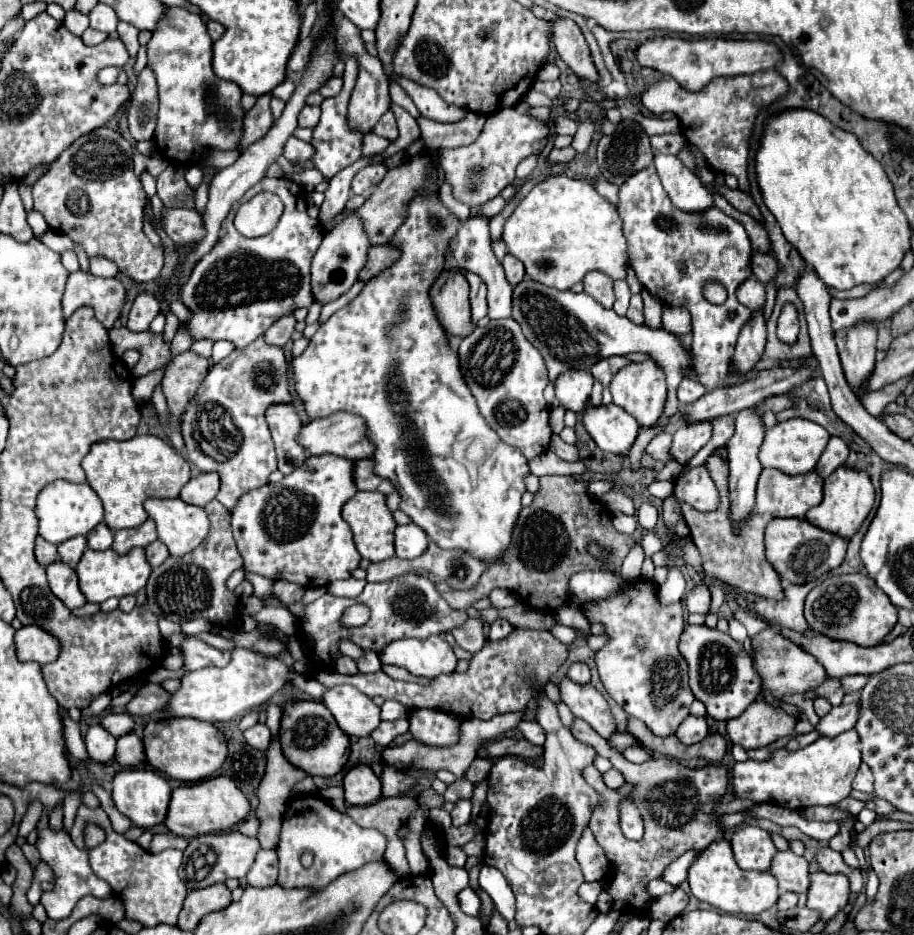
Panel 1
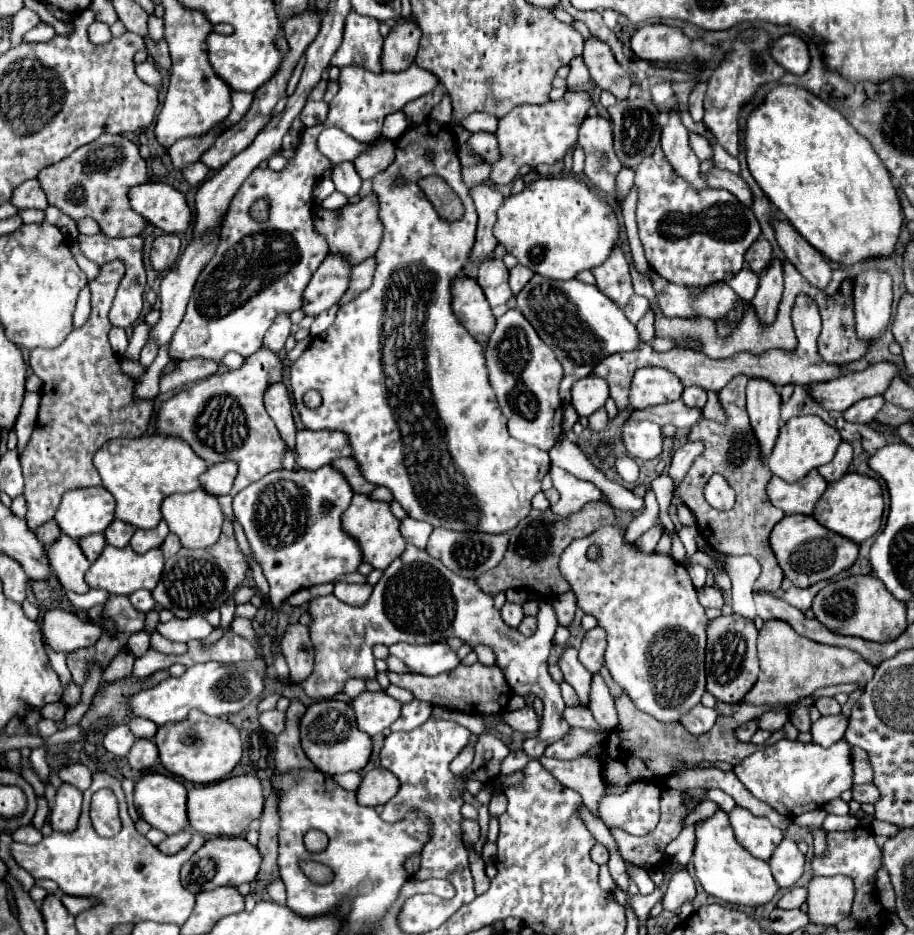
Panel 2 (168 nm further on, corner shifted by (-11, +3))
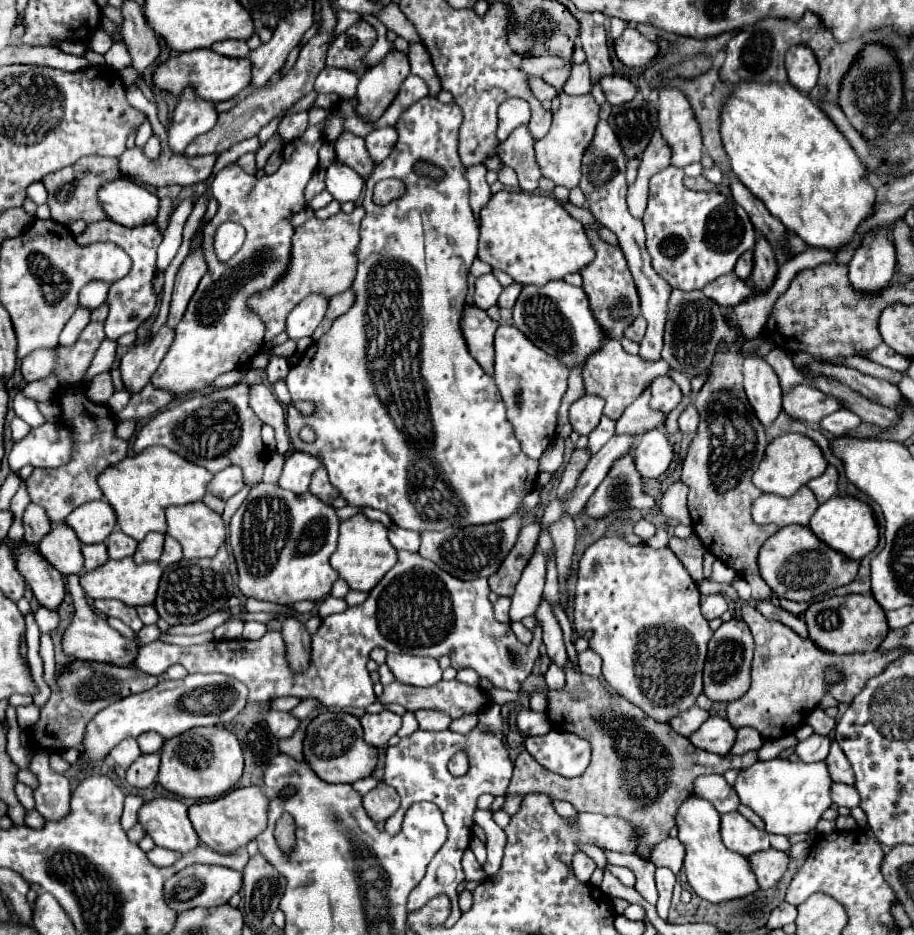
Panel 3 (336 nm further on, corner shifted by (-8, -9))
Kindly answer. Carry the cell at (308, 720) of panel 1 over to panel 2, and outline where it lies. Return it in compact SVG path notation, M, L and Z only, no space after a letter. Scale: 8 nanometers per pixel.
M324 699L312 703L300 721L300 739L302 739L302 749L312 761L312 765L328 775L360 771L366 767L372 753L370 735L358 729L350 703L340 699Z

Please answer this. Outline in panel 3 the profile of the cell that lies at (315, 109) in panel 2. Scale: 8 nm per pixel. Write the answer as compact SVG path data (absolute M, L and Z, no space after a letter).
M307 111L301 113L293 113L285 119L279 121L279 133L285 141L293 141L297 137L301 137L301 133L305 133L305 129L309 127L309 117Z

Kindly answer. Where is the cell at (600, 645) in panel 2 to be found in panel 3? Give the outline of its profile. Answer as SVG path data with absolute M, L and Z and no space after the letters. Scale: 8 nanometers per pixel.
M587 649L587 651L579 653L579 669L585 675L601 677L601 657L593 649Z

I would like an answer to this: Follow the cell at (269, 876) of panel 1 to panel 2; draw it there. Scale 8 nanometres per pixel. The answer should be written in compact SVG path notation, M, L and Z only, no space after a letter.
M276 881L268 887L268 897L278 903L278 905L284 905L286 903L286 889L284 889L284 883L282 881Z

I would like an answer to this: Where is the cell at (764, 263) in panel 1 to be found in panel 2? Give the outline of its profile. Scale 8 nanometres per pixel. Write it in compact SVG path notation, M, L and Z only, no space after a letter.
M766 239L754 241L744 259L746 259L748 267L750 267L754 273L762 273L762 271L768 267L770 259L772 259L772 247L770 247L770 243L768 243Z

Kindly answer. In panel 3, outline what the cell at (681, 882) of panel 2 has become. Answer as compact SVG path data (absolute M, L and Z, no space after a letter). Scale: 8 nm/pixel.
M667 837L663 843L655 845L649 859L655 863L655 867L669 867L677 875L683 867L683 859L679 859L683 855L685 855L683 843L677 837Z

